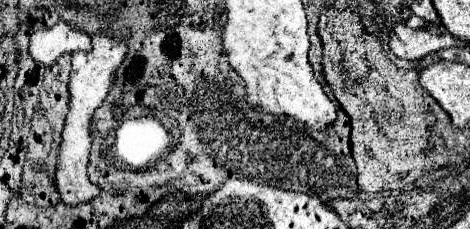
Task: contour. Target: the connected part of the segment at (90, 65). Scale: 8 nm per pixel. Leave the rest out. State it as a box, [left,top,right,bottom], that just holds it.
[55,36,127,204]

